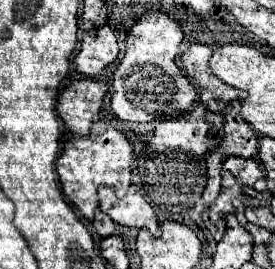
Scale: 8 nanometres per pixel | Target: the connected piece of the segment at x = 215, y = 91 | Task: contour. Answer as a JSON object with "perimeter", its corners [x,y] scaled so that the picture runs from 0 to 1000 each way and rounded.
{"perimeter":[[[698,167],[669,190],[662,204],[662,234],[684,264],[684,294],[698,301],[698,316],[720,331],[720,353],[727,353],[727,375],[778,420],[807,420],[807,405],[865,368],[873,383],[895,368],[895,338],[880,331],[851,331],[836,316],[822,316],[815,301],[800,301],[756,227],[771,212],[771,182],[756,167]]]}

